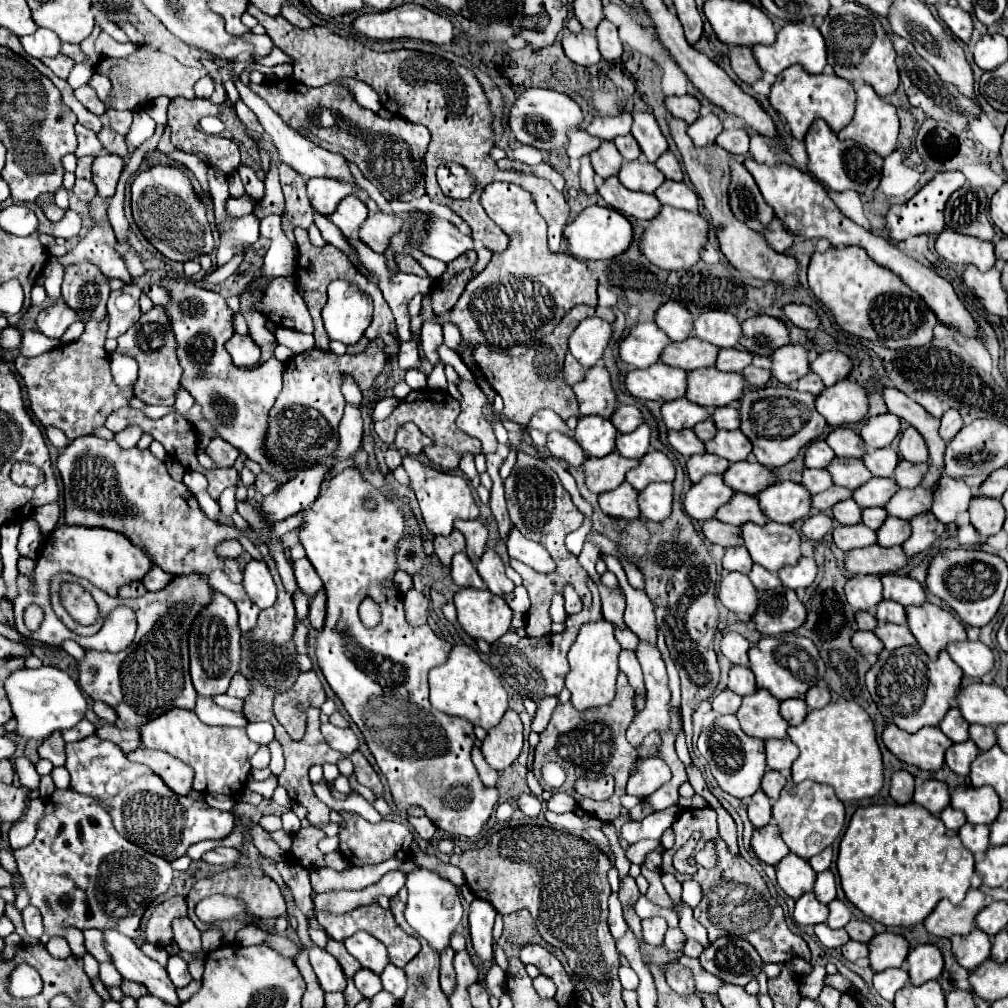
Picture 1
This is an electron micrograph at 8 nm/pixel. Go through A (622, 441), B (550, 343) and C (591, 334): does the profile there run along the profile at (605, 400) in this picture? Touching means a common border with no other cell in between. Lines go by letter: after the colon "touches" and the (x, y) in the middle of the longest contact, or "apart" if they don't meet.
A: apart
B: touches (576, 399)
C: touches (593, 365)

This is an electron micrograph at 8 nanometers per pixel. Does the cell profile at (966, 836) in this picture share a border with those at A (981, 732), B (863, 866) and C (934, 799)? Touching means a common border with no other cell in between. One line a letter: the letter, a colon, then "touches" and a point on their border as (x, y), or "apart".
A: apart
B: touches (965, 846)
C: apart

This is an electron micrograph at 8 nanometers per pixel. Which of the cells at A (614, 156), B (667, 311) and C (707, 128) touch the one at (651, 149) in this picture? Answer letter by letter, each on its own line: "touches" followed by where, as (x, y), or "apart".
A: apart
B: apart
C: apart

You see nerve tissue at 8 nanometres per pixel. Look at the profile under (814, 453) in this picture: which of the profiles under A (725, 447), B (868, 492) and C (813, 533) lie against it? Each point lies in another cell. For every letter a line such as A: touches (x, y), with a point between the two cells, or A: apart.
A: apart
B: apart
C: apart

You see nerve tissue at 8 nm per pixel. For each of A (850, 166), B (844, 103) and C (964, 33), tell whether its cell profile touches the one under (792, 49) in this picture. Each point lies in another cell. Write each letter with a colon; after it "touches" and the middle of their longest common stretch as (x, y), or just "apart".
A: apart
B: touches (803, 67)
C: apart

